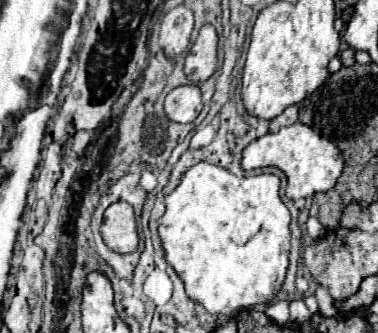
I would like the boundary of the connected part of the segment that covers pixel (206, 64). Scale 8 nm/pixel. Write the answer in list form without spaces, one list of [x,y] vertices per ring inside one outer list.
[[[204,25],[198,33],[196,43],[190,47],[184,59],[184,73],[188,81],[202,83],[216,71],[216,65],[218,65],[216,49],[218,49],[218,35],[214,27]]]

